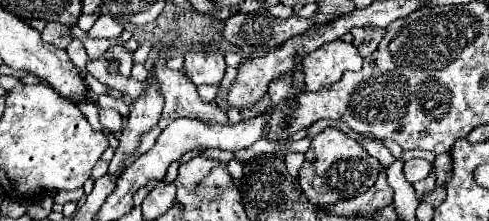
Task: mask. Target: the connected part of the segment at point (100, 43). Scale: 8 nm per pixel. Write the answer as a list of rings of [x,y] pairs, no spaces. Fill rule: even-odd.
[[[73,26],[70,28],[70,30],[73,36],[79,39],[84,45],[90,60],[99,59],[111,47],[116,45],[125,47],[126,45],[126,42],[119,38],[90,38],[88,37],[87,33],[81,30],[78,26]]]

